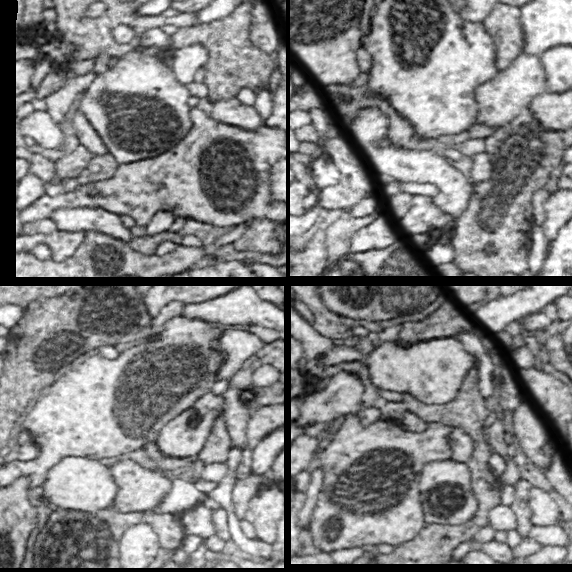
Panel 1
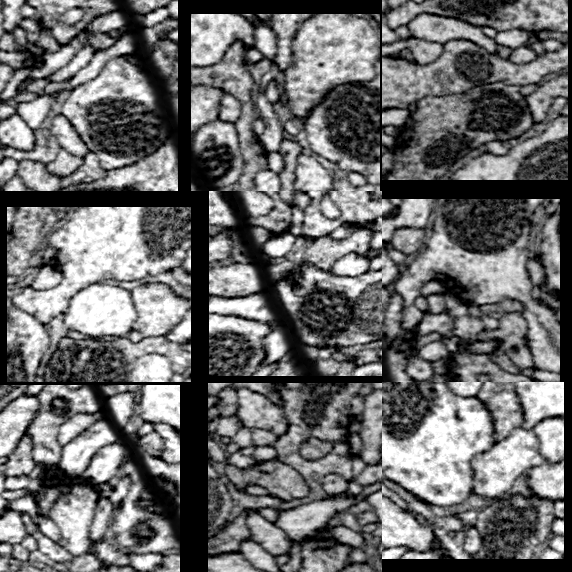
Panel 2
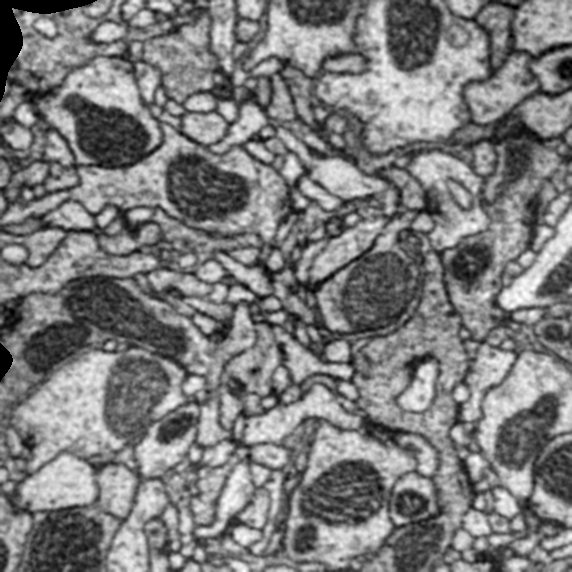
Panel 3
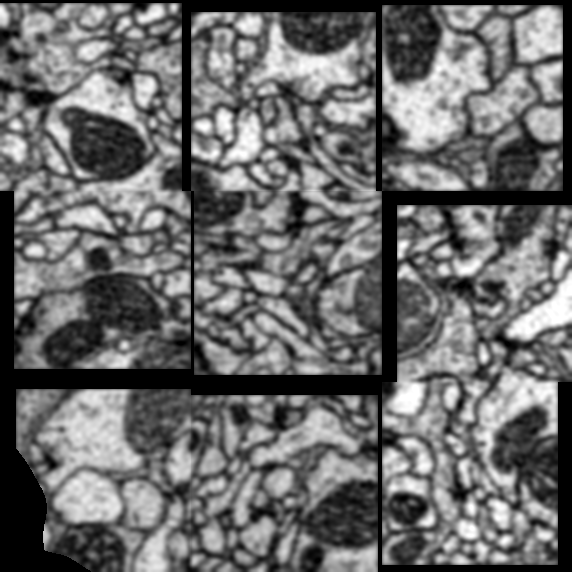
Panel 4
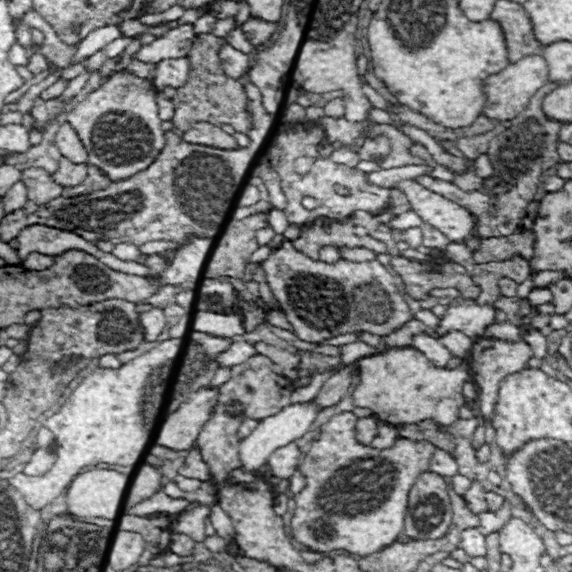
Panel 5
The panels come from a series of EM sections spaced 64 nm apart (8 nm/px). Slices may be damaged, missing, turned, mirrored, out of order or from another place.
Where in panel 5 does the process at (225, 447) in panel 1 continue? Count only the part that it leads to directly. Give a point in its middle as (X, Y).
(195, 468)

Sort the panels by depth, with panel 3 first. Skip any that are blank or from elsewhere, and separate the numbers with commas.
3, 4, 1, 2, 5

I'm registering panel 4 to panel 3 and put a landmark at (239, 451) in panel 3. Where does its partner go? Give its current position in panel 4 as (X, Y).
(242, 474)

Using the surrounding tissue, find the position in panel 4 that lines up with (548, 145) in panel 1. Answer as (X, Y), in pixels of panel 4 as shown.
(544, 154)

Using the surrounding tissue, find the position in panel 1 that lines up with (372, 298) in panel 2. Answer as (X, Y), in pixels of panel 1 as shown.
(397, 271)

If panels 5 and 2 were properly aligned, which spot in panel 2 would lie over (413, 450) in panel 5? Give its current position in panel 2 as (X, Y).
(206, 97)

